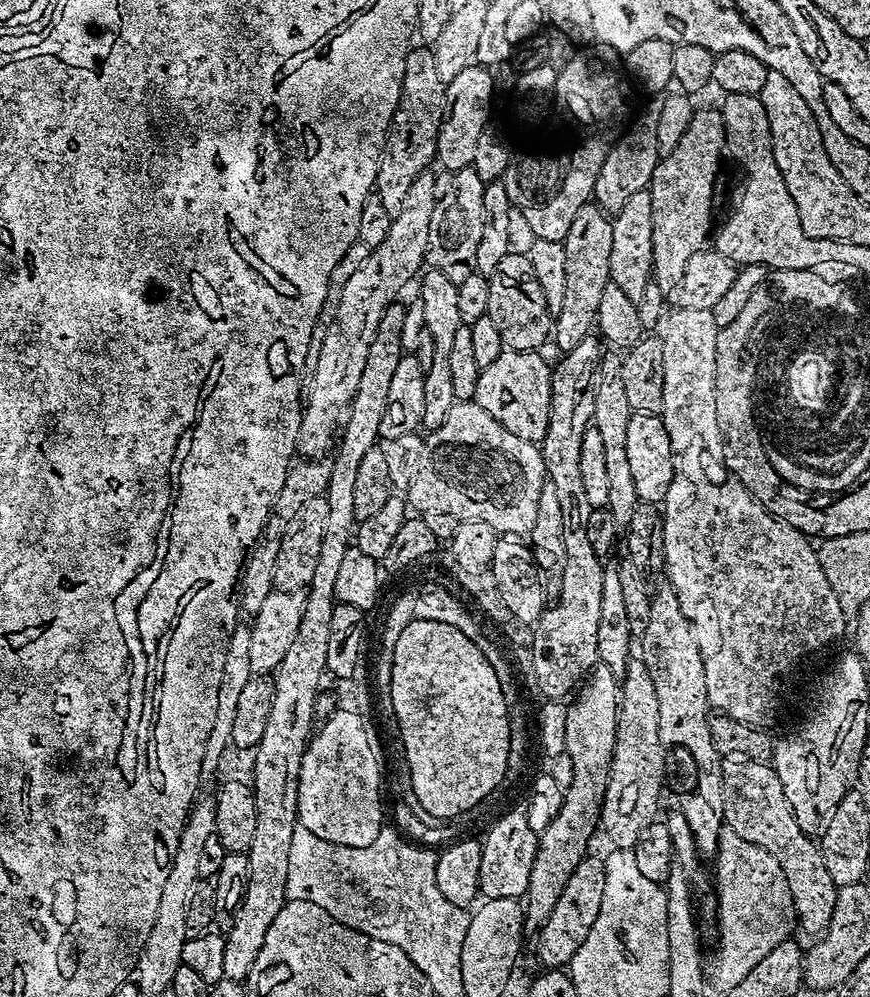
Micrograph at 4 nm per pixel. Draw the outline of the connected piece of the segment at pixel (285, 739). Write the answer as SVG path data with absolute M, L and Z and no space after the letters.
M394 302L382 314L382 322L378 322L378 334L374 334L374 342L370 342L370 354L366 358L366 367L362 369L362 379L358 382L358 390L352 399L352 405L348 407L348 415L342 425L342 431L338 436L338 443L331 457L332 469L330 470L330 486L324 493L326 502L330 506L326 517L326 530L322 534L322 547L318 553L318 567L314 570L314 578L310 578L304 598L302 610L302 622L298 622L298 634L294 634L294 642L288 647L286 658L276 668L274 673L275 684L273 686L273 706L270 709L270 718L267 719L266 730L263 731L262 740L254 749L256 757L252 760L252 776L250 783L254 794L254 806L258 806L258 823L254 826L254 842L250 842L249 858L249 886L242 898L241 906L233 918L233 926L226 933L226 951L224 951L222 970L225 980L247 981L250 970L254 966L254 958L258 958L258 950L262 950L262 942L266 942L266 930L278 918L278 910L286 903L284 887L286 886L286 874L290 874L290 842L294 839L294 830L298 823L298 778L302 770L302 754L306 750L308 741L314 731L314 702L316 695L322 690L320 679L326 676L326 649L330 647L330 617L334 614L336 595L334 585L338 579L338 569L342 563L342 557L354 540L354 529L358 523L354 514L354 485L358 475L358 465L362 457L369 450L377 447L380 440L380 427L382 426L382 413L386 411L386 397L390 391L390 382L396 373L398 362L405 356L402 346L403 322L406 320L407 310L403 303Z

